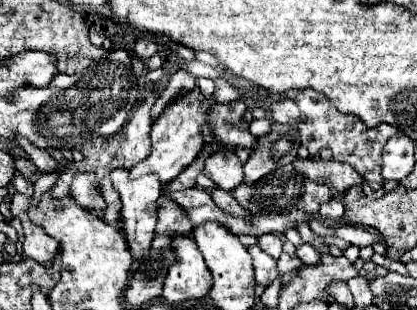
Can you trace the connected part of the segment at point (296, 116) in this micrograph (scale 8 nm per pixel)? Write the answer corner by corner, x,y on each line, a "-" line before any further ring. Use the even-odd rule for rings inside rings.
297,91
293,99
279,101
271,109
271,119
277,123
293,123
299,127
301,133
301,143
309,149
309,155
317,155
321,149
331,149
335,161
345,161
349,163
365,181
369,181
369,187
373,191
383,187
383,177
381,177
381,153
385,143
395,133
399,133
396,127
391,127
387,123
369,129
363,125
363,121
355,115
339,113
327,97
323,97
317,91

